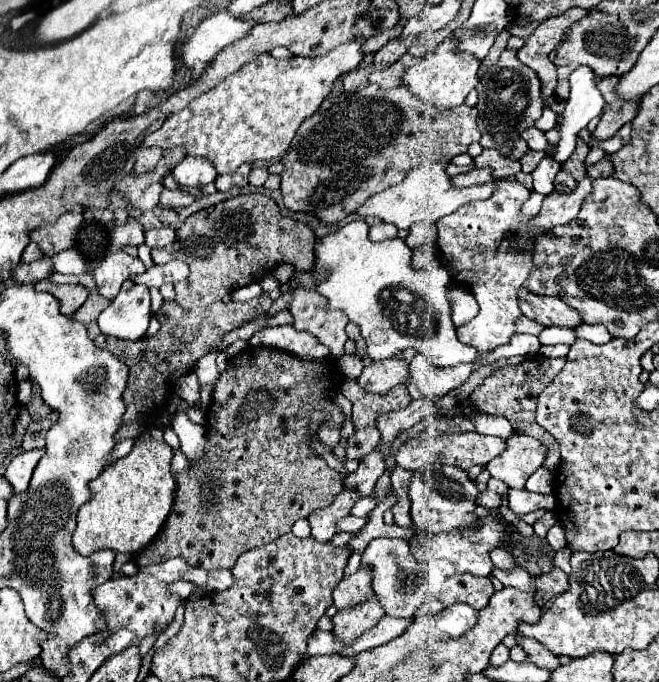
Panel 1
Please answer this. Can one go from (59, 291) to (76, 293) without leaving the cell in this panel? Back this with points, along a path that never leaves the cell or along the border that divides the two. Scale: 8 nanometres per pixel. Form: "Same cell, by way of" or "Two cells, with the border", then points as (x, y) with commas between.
Same cell, by way of (67, 293)

